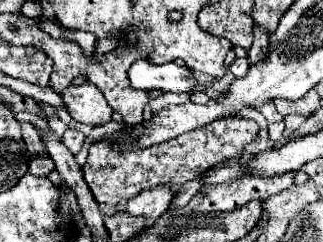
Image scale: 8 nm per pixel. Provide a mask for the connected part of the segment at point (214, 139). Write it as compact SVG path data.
M230 115L216 119L206 127L188 131L166 143L158 143L154 147L146 147L138 151L114 151L114 147L110 147L110 139L114 137L118 139L118 135L122 135L122 131L116 131L96 141L90 147L86 165L82 169L86 183L100 205L118 205L122 201L132 199L140 191L156 185L166 185L172 181L192 181L194 177L202 175L208 167L222 163L230 157L242 155L246 143L250 143L258 135L258 123L252 119Z

